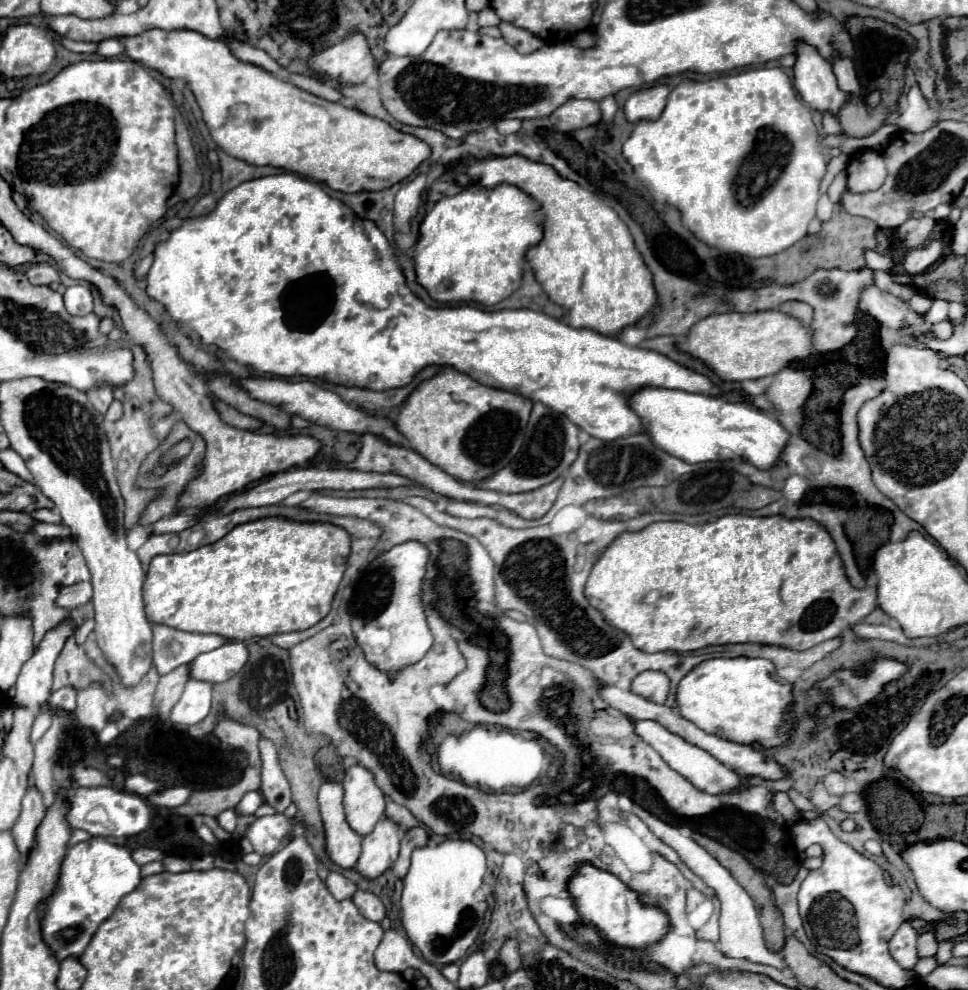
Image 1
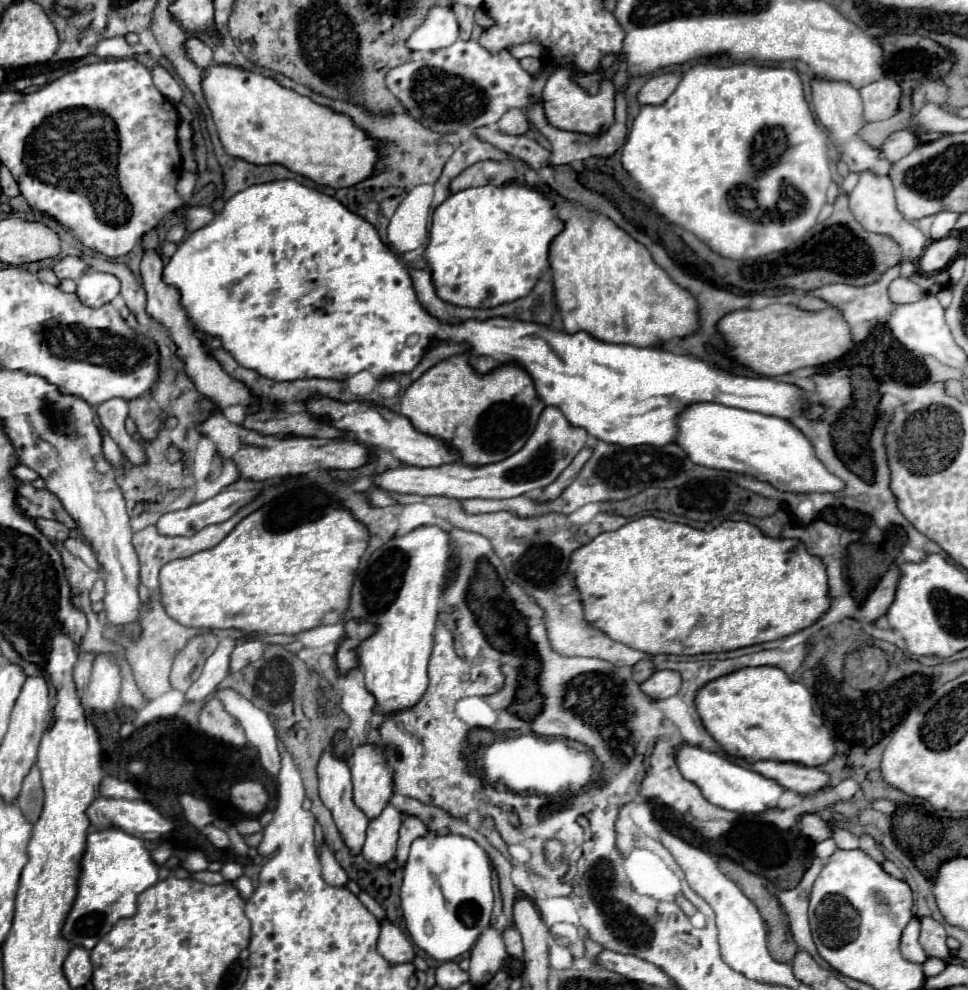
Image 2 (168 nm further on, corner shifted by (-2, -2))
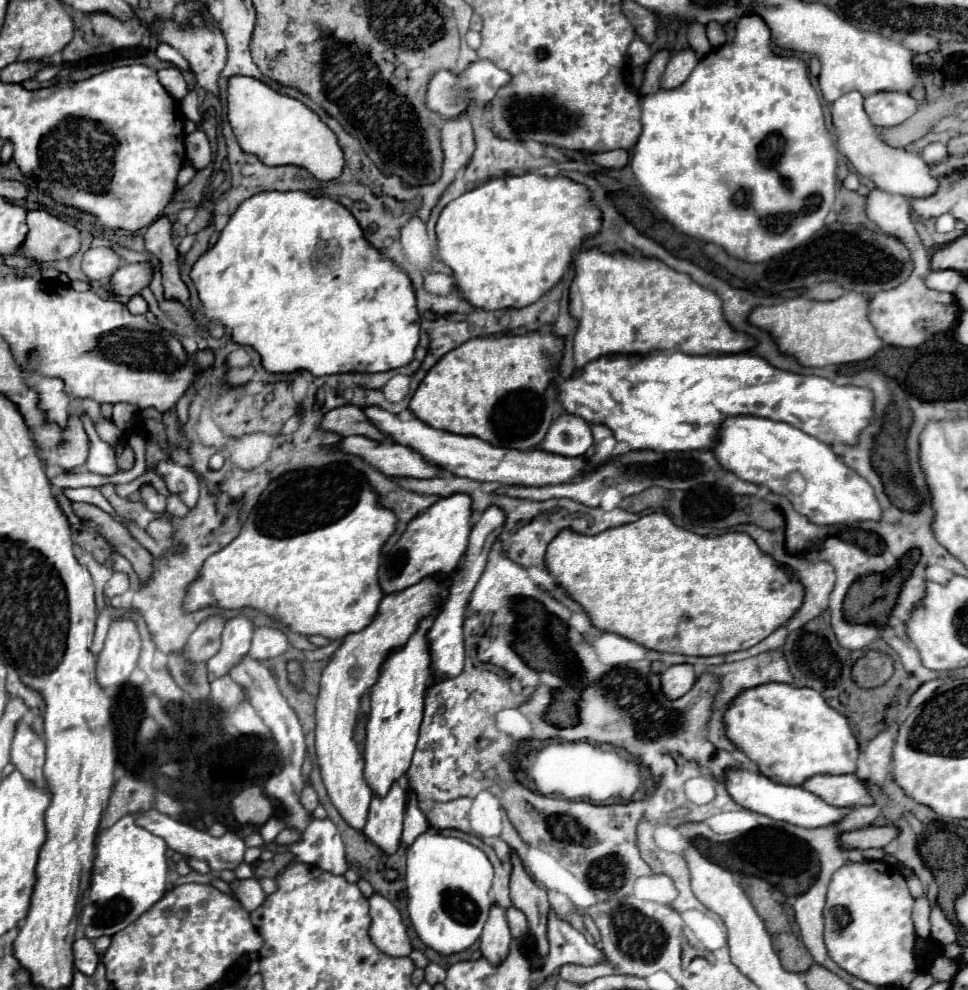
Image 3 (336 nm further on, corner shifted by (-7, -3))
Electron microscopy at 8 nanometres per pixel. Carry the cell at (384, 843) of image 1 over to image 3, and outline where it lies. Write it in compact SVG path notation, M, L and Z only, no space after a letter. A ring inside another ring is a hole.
M393 783L387 797L383 799L373 797L371 801L363 833L385 855L393 855L399 849L405 807L407 807L407 791L399 783Z

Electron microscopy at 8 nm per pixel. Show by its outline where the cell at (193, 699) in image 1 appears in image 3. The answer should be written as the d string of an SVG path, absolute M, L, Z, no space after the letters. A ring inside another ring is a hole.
M235 617L225 623L223 631L223 645L215 657L207 661L207 671L209 671L209 681L219 679L219 675L227 675L243 655L247 655L249 645L251 645L251 635L253 635L253 625L245 617Z

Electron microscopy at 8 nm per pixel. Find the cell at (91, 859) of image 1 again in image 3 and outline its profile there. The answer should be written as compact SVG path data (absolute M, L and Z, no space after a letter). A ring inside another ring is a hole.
M125 815L113 827L99 833L93 879L91 879L91 887L89 887L89 899L79 917L79 929L87 939L93 941L103 935L109 935L109 937L115 935L117 931L125 929L129 923L133 923L141 913L145 913L153 903L157 903L163 897L163 893L167 889L165 851L167 851L165 841L161 837L155 837L147 829L135 825L135 815Z

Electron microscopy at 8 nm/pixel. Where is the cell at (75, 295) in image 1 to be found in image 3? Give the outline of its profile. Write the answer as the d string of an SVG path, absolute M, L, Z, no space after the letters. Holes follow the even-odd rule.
M135 263L135 265L121 265L115 275L107 281L107 291L115 297L133 297L137 291L149 285L151 279L151 265L149 263Z

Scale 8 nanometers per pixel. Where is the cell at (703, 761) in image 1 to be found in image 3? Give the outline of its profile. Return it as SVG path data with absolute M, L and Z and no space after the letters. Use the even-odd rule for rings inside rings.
M735 767L725 769L725 789L737 805L741 805L753 813L761 813L771 819L787 821L787 823L799 825L799 827L823 827L823 825L839 821L845 813L839 807L827 805L823 799L805 791L799 785L781 785L761 773L753 773L747 769L735 769Z

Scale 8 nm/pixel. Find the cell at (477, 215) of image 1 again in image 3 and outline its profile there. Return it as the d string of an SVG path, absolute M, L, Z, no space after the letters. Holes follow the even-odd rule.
M537 173L503 175L453 199L437 221L437 257L453 269L459 295L473 307L495 311L507 307L527 307L545 295L565 273L585 237L601 227L601 213L591 203L587 187L567 177L543 177Z

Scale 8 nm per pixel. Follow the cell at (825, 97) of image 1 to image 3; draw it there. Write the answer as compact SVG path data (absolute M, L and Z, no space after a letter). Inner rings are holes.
M849 91L843 97L839 97L837 101L833 101L831 119L833 119L835 133L837 133L839 153L843 157L847 157L847 161L853 165L853 169L857 173L871 179L879 189L903 195L907 199L909 197L929 197L937 191L937 181L929 175L927 163L917 153L911 153L905 149L891 149L889 145L885 145L879 139L875 125L871 123L869 115L863 107L863 95L859 91Z

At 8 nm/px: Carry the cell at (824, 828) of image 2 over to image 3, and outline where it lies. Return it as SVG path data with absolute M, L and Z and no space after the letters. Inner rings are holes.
M865 827L863 831L845 831L839 833L839 843L843 847L855 847L855 849L869 849L869 847L885 847L891 839L895 839L899 833L897 827Z

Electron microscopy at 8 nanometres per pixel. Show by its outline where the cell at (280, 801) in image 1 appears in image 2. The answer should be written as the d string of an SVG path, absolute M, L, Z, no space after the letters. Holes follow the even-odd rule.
M218 688L216 698L222 702L224 710L234 716L246 732L246 740L258 750L264 770L274 776L278 774L278 748L276 748L276 730L268 720L266 712L256 708L234 688Z

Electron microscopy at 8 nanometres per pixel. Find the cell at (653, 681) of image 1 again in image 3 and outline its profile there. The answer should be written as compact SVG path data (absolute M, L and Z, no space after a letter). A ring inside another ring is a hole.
M671 665L661 675L661 691L667 699L679 699L693 687L695 681L697 677L693 665Z

